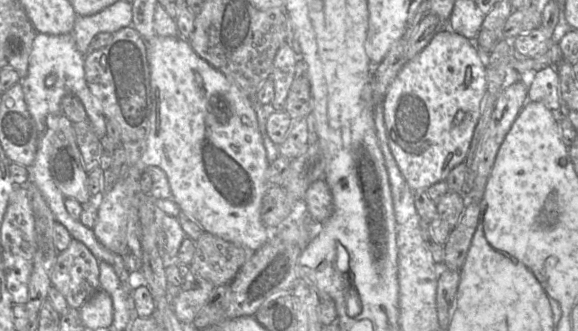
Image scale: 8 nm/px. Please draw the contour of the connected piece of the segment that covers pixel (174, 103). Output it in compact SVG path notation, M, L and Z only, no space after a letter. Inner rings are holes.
M155 34L147 41L147 58L150 66L152 110L146 149L137 164L129 168L124 179L118 180L110 192L95 199L98 210L97 222L92 228L95 237L106 249L122 255L130 205L134 198L139 198L140 204L140 196L143 195L140 188L141 175L147 168L157 166L165 172L173 200L180 210L205 232L248 251L256 251L269 240L272 231L261 220L262 200L270 186L267 181L270 163L252 99L223 73L198 56L188 40L180 36L163 37Z

